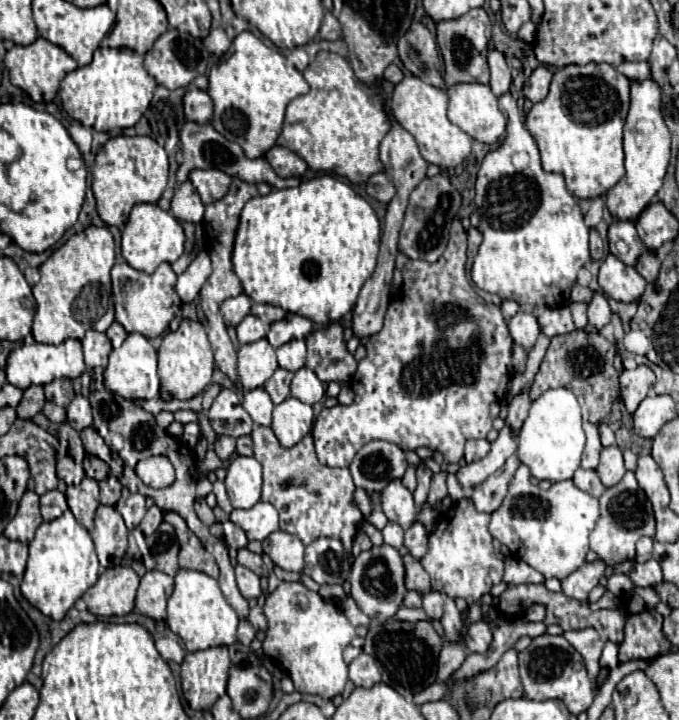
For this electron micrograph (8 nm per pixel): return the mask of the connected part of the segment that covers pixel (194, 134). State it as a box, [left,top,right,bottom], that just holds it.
[176,123,300,189]

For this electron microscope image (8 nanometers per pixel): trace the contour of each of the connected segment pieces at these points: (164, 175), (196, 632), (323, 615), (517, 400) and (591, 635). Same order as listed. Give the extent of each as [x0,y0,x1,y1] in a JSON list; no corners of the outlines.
[[92,137,168,227],[166,569,238,651],[264,581,356,699],[506,391,532,431],[564,629,604,681]]

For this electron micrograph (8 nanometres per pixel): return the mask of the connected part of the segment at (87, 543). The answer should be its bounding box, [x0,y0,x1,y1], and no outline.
[22,511,100,621]

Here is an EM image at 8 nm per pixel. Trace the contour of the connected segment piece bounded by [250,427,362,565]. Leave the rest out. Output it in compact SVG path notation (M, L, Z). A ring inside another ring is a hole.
M256 427L252 433L254 457L264 467L262 501L268 501L280 513L280 529L300 537L304 545L318 537L340 539L348 551L350 565L354 563L352 541L362 521L362 511L354 503L354 481L350 469L330 469L320 465L312 435L306 435L292 449L284 449L270 427Z

